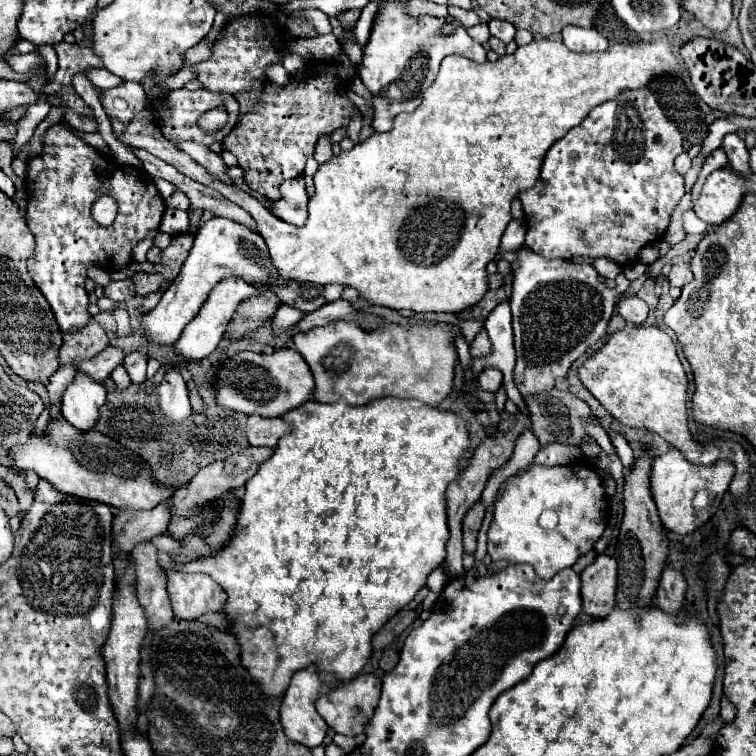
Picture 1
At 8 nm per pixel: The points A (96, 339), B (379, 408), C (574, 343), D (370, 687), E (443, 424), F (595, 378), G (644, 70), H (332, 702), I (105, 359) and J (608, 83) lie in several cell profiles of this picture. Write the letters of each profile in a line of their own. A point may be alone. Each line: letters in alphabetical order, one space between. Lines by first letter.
A
B E
C
D H
F
G J
I

